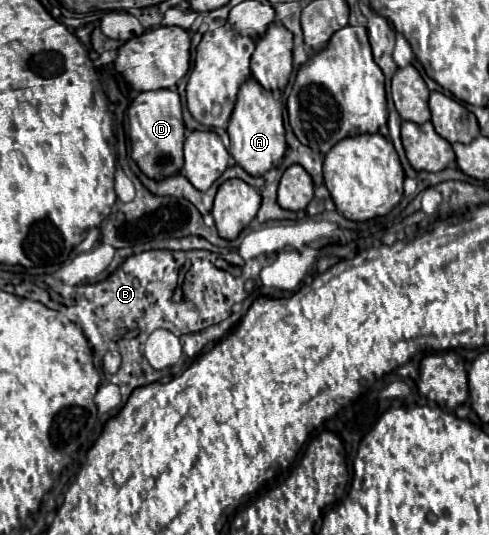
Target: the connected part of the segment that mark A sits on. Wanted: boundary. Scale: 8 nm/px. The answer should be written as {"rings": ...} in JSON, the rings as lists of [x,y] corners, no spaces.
{"rings":[[[249,78],[241,86],[227,132],[229,132],[229,140],[231,140],[229,154],[247,174],[263,176],[267,170],[281,164],[285,150],[287,150],[285,126],[283,125],[283,104],[269,90],[261,88],[261,84],[257,84],[257,80]]]}

